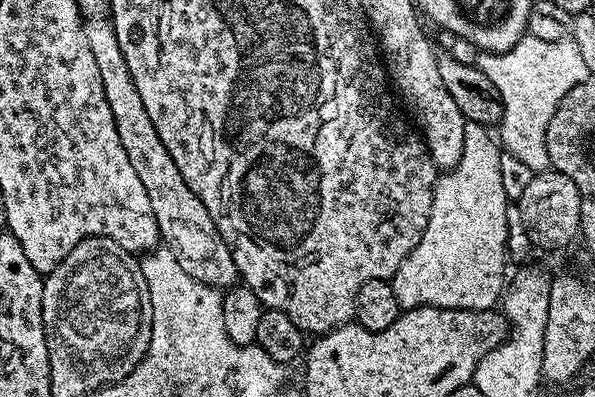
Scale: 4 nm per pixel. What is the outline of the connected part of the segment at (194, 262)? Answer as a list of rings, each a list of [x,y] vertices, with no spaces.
[[[104,17],[89,18],[84,32],[90,41],[90,50],[94,52],[94,61],[98,61],[98,73],[102,73],[106,101],[118,129],[118,141],[122,141],[122,149],[126,149],[134,173],[138,173],[142,185],[146,185],[146,197],[150,197],[150,206],[154,208],[161,240],[190,277],[217,289],[233,286],[238,279],[234,257],[222,233],[218,233],[206,205],[202,205],[190,185],[186,185],[182,173],[178,173],[178,165],[174,165],[174,157],[170,157],[166,145],[162,145],[162,137],[158,137],[158,129],[154,129],[154,121],[150,121],[150,113],[146,113],[146,105],[142,105],[142,96],[134,86],[134,77],[130,77],[130,68],[111,22]]]

